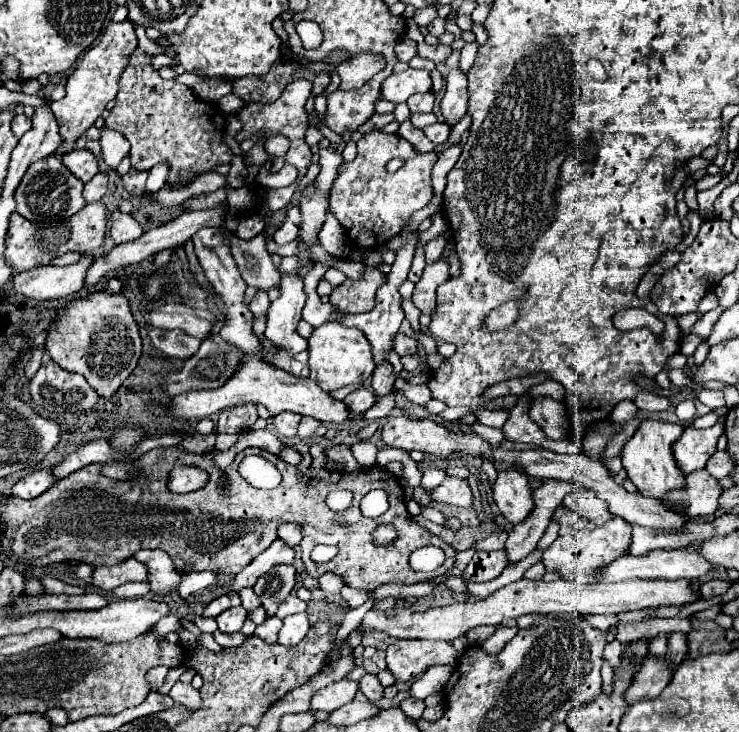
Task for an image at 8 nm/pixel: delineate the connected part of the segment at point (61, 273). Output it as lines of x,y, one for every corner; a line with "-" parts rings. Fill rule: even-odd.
82,255
82,259
68,267
36,267
24,273
14,275
14,291
36,299
36,301
52,301
60,297
68,297
78,293
84,287
84,273
92,263
92,255

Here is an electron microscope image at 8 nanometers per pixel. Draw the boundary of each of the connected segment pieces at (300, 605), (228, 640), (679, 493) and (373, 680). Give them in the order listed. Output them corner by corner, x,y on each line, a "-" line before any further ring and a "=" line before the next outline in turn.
290,593
284,601
282,601
282,605
280,605
280,609
278,609
278,613
276,613
276,617
280,617
280,619
284,619
286,615
294,615
294,613
304,613
306,611
306,603
300,599
300,597
296,597
294,593
=
214,631
212,633
216,643
222,645
222,647
238,647
246,641
246,637
242,633
222,633
222,631
=
702,469
688,473
684,479
684,489
676,489
676,493
670,493
668,501
684,503
684,515
688,519
698,519
712,515
718,509
720,493
722,489
718,487
718,481
=
366,673
358,683
360,683
362,693
368,697
368,701
378,701
378,699
382,699
382,689
384,689
384,687
380,685
380,681
378,681
376,675

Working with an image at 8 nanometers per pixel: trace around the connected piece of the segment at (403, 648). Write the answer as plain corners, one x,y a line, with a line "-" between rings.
394,641
386,649
386,665
396,681
410,681
430,665
454,665
458,651
446,641

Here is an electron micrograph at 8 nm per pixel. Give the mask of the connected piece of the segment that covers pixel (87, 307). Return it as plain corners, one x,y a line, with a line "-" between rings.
100,291
68,303
66,311
60,313
58,329
50,329
48,333
46,351
62,369
84,375
98,395
114,395
134,371
142,353
138,325
130,313
128,299

